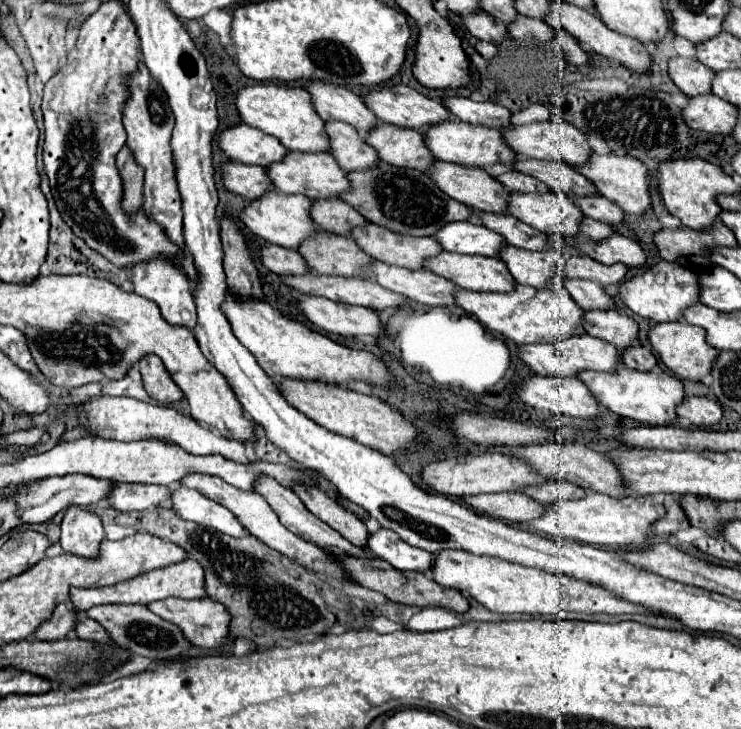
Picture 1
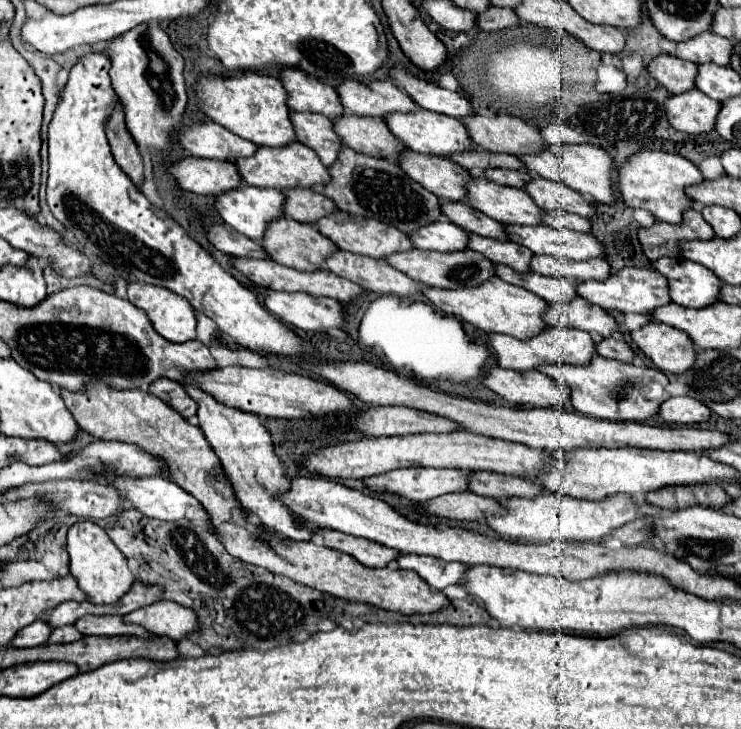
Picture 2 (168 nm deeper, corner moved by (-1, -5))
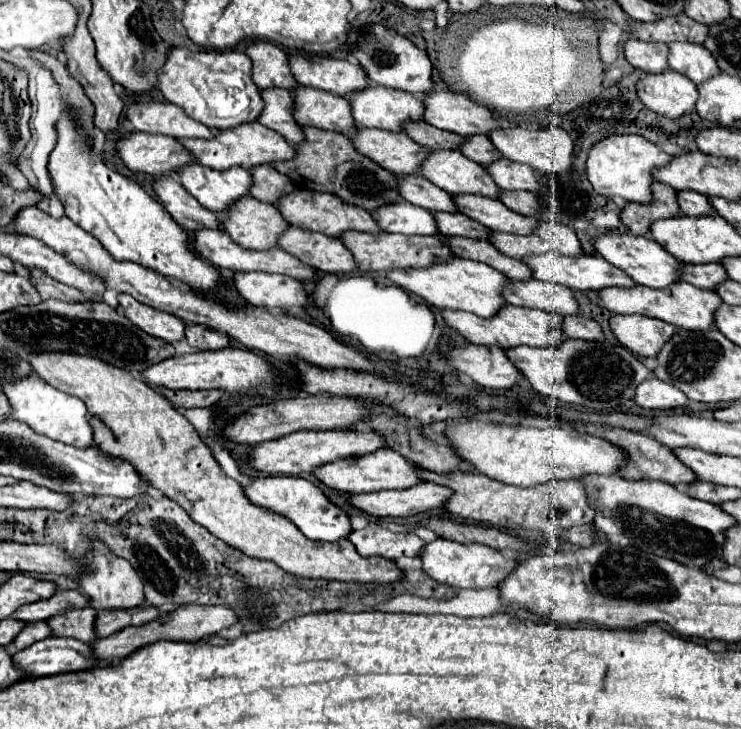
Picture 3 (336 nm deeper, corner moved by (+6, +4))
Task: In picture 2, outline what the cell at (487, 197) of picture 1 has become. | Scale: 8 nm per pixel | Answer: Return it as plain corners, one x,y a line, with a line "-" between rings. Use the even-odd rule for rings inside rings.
404,149
398,155
398,165
410,179
420,183
424,189
444,201
466,201
464,183
470,181
470,173
448,157
418,155
416,151

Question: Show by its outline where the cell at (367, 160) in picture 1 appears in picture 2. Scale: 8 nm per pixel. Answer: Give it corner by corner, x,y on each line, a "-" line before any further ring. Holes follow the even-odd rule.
292,111
290,113
290,121
296,133
296,139
310,147
320,161
328,167
334,163
334,159
338,157
338,151
342,149
342,141
338,139
338,135
334,135
332,129
332,121
326,115
320,113
300,113
300,111

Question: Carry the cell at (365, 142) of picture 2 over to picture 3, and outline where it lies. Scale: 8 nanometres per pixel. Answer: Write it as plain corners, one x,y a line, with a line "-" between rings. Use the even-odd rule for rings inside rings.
299,86
295,92
295,120
301,126
333,130
341,134
355,132
355,118
351,118
349,100
325,90

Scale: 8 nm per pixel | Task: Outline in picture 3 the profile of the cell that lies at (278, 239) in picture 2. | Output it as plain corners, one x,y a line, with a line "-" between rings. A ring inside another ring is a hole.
245,196
229,208
223,230
241,246
255,250
271,250
277,246
279,234
289,222
279,214
277,206

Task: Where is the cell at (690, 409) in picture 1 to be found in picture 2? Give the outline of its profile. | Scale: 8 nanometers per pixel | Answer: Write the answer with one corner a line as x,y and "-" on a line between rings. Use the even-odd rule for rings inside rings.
668,397
660,409
658,415
666,423
676,423
676,425
692,425
692,423
702,423
710,419
710,409
704,403
698,403
690,397

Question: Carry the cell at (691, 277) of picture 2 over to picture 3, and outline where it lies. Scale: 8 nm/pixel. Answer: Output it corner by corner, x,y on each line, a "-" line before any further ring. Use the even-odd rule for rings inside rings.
609,232
609,234
603,234
595,240
595,248
607,262
625,270
637,284
643,284
649,288
667,288
675,282
681,282
683,262
675,260
675,256
669,254
667,250
663,250
653,238

